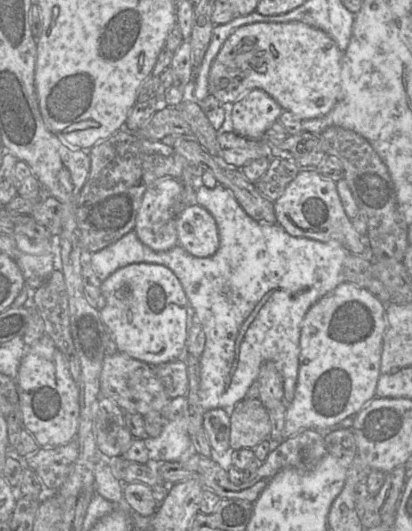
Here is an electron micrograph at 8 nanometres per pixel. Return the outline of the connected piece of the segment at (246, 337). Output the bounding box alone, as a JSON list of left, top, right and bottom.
[90,184,349,411]

